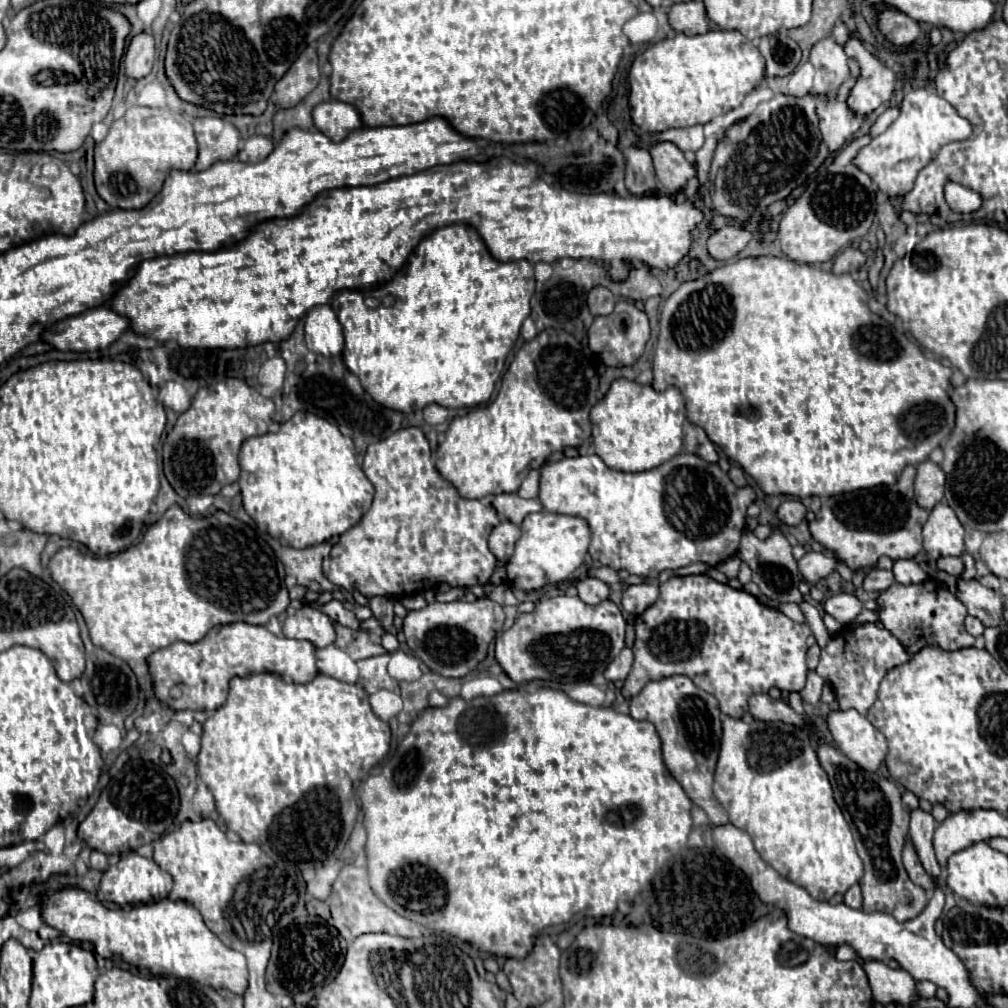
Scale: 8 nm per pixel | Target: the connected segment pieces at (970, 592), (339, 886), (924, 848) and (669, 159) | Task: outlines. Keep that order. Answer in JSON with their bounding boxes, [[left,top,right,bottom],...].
[[955,579,1003,627],[327,865,421,941],[909,809,941,877],[649,143,697,199]]

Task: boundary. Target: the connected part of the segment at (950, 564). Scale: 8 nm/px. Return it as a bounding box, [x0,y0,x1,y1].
[937,557,963,577]

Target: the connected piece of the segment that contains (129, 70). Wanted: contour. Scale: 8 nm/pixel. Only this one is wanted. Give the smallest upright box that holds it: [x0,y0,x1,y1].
[125,33,155,79]

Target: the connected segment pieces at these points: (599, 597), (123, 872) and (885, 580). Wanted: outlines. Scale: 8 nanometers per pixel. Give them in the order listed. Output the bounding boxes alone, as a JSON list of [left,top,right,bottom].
[[577,577,609,605],[99,853,171,905],[863,569,895,591]]

